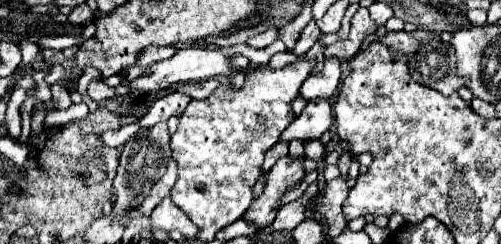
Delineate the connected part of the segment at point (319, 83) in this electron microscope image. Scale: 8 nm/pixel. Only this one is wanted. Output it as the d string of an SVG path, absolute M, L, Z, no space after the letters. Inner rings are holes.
M336 57L326 59L326 67L318 75L310 75L300 89L300 97L304 99L330 99L340 87L340 61Z

